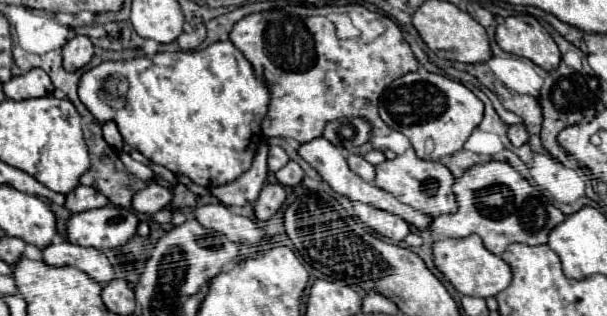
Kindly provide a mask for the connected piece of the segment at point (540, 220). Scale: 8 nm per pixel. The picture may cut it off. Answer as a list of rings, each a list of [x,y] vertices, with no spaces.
[[[484,162],[468,168],[454,182],[454,194],[458,200],[458,212],[432,218],[430,232],[436,238],[464,238],[478,234],[484,246],[492,254],[502,254],[508,244],[546,244],[548,234],[566,216],[526,178],[522,178],[506,162]]]

